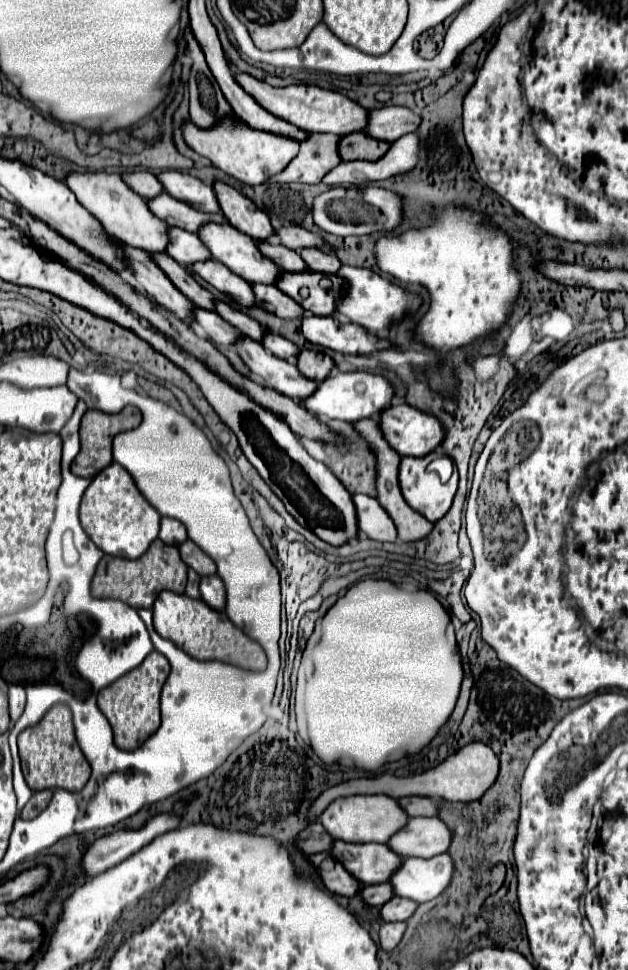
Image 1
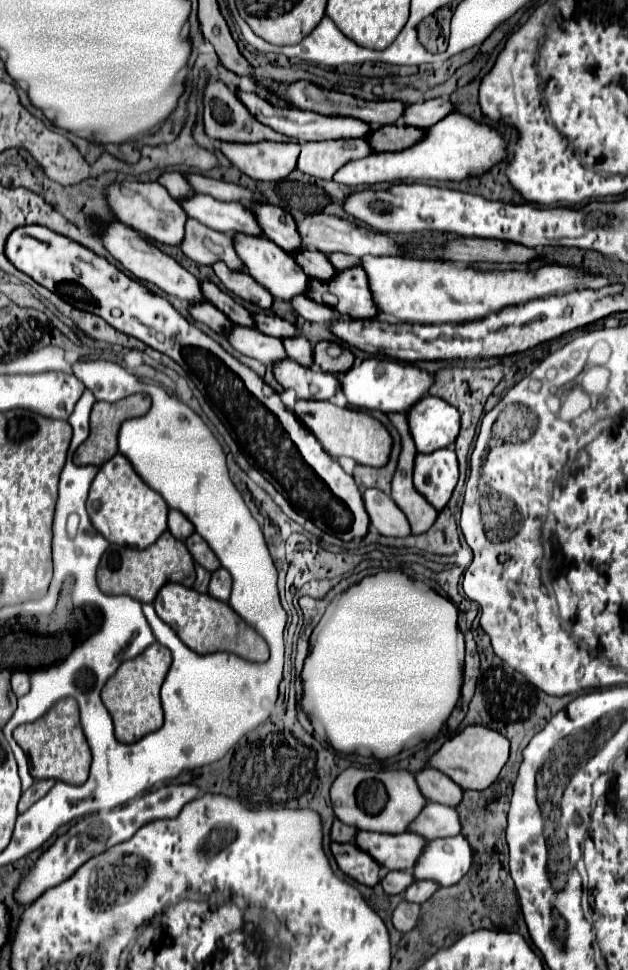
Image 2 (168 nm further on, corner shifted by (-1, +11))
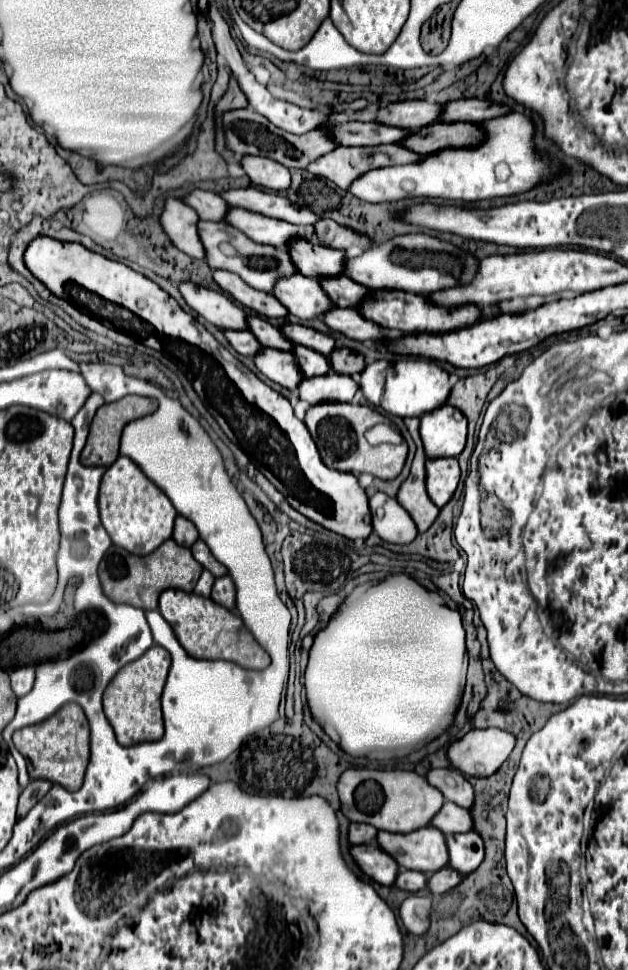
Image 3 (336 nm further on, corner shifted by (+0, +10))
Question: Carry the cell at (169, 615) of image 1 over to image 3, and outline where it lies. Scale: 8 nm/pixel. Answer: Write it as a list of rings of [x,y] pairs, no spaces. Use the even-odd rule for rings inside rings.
[[[165,590],[159,596],[159,612],[171,624],[181,646],[195,658],[231,660],[243,668],[263,670],[269,666],[269,654],[257,644],[253,634],[245,628],[243,620],[211,598],[187,594],[183,590]]]

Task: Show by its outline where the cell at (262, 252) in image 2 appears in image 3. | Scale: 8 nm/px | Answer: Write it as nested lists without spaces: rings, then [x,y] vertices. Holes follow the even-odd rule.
[[[295,272],[291,278],[279,278],[271,294],[289,310],[289,314],[301,320],[317,318],[333,308],[317,278],[307,278],[299,272]]]

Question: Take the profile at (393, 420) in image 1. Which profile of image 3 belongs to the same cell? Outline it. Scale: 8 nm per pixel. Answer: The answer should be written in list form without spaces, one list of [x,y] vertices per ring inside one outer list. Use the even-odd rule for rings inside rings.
[[[443,404],[423,414],[419,420],[419,432],[427,458],[451,458],[461,454],[465,448],[467,420],[455,406]]]

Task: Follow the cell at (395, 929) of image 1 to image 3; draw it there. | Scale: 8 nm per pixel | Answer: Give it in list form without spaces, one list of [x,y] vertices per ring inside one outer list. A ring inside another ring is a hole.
[[[409,896],[399,908],[399,918],[407,932],[425,934],[429,928],[429,908],[431,900],[427,896]]]

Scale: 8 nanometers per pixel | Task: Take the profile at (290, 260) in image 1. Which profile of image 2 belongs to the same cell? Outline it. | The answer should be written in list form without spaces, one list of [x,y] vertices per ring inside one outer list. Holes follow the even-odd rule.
[[[300,251],[294,255],[296,261],[300,261],[300,267],[304,269],[304,273],[310,277],[310,279],[318,279],[318,281],[330,281],[338,271],[334,269],[334,265],[330,263],[330,259],[320,253],[320,251]]]

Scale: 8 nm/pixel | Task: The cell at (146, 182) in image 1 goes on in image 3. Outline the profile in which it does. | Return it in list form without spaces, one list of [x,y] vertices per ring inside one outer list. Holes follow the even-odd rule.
[[[199,188],[183,196],[183,202],[191,206],[201,220],[221,220],[223,214],[229,210],[227,202],[221,200],[221,196],[217,196],[215,192],[199,190]]]

